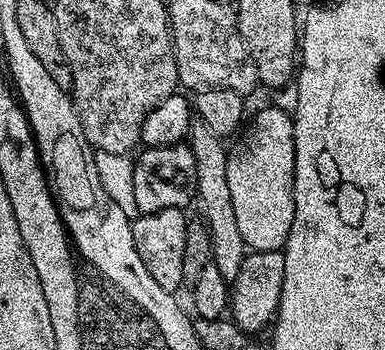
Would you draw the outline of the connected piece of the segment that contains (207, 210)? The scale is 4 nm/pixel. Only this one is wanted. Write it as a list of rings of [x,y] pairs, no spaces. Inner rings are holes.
[[[200,119],[192,122],[187,144],[195,155],[195,175],[197,176],[196,200],[201,201],[201,213],[204,225],[210,233],[211,263],[219,267],[219,275],[228,282],[239,275],[239,267],[243,267],[243,259],[247,246],[243,235],[239,235],[239,227],[235,224],[235,206],[231,204],[231,190],[227,184],[227,159],[229,149],[226,142],[211,131]]]

